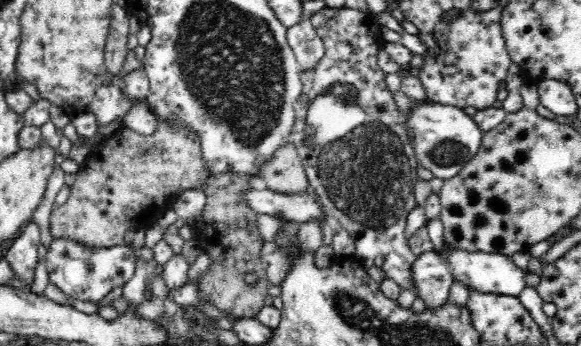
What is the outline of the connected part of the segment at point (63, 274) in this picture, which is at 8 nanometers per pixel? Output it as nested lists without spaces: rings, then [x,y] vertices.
[[[69,236],[53,238],[48,243],[46,252],[46,267],[49,279],[63,293],[83,301],[97,303],[115,287],[122,287],[135,273],[137,261],[133,248],[124,245],[111,247],[91,247]]]

